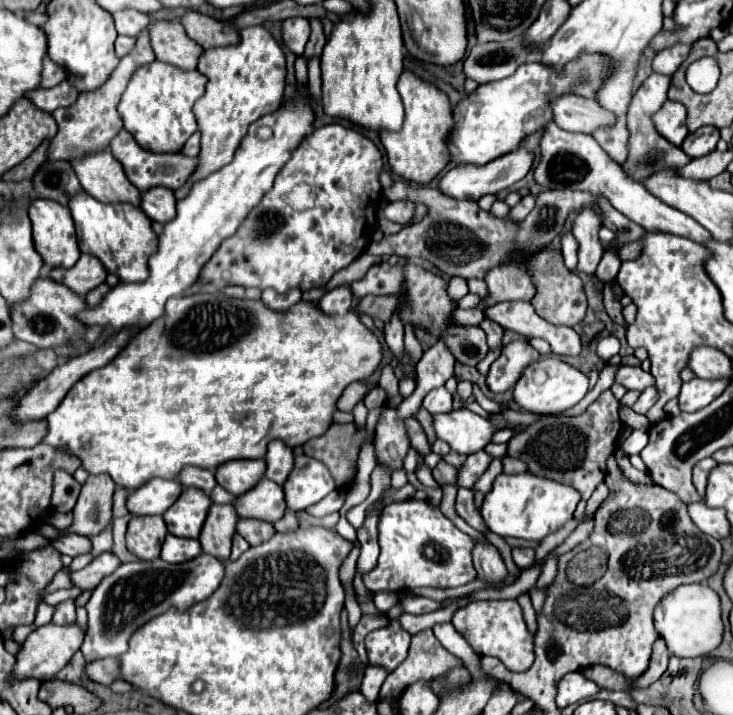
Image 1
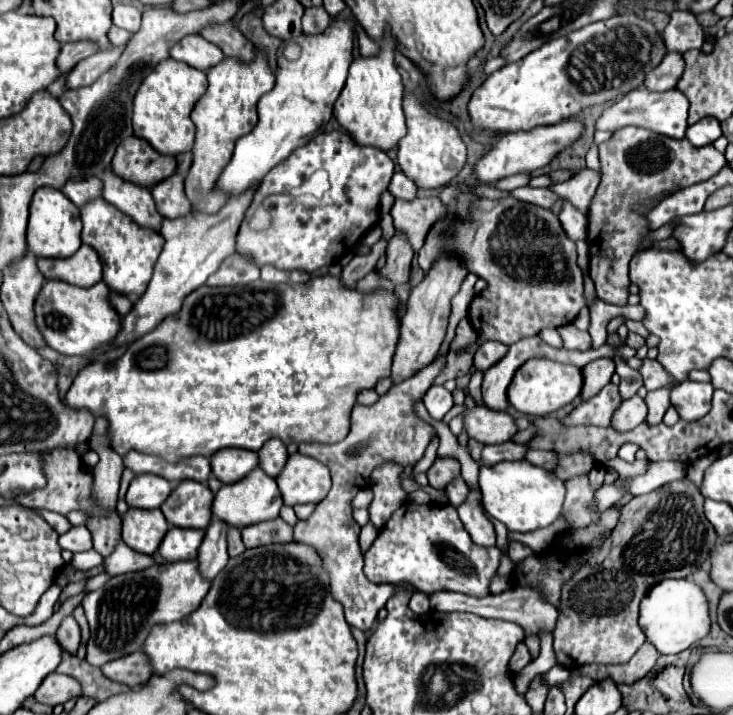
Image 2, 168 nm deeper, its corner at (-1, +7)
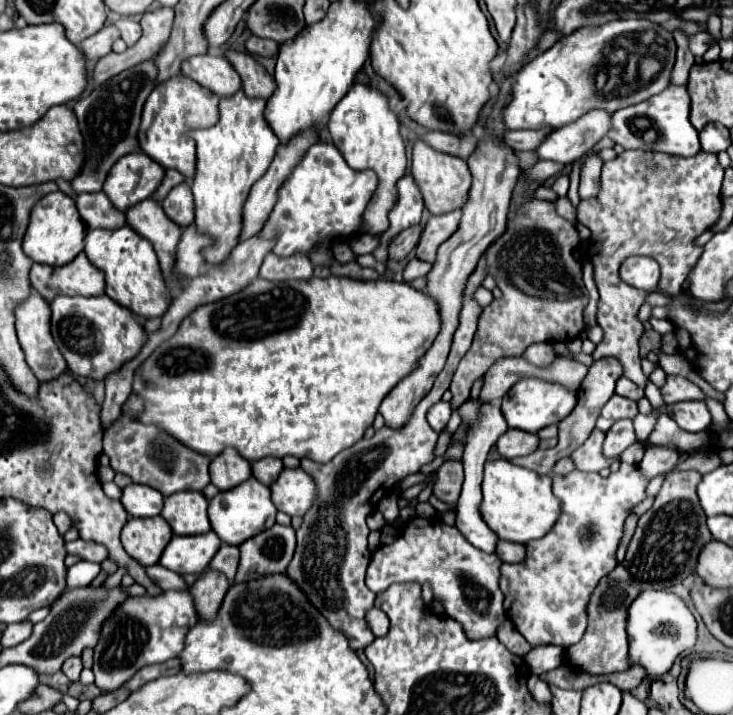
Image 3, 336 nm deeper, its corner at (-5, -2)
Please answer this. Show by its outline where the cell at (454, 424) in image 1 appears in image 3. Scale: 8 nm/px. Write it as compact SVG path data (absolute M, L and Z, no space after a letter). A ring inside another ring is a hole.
M508 429L498 441L496 441L496 447L498 447L498 453L504 457L504 459L514 459L514 457L524 457L524 455L530 455L532 451L538 449L538 435L532 435L532 433L526 433L526 431L520 431L520 429Z

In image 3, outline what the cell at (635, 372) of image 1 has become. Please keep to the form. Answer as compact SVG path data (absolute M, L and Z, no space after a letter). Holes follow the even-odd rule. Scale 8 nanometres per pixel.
M668 375L666 385L660 389L664 395L664 401L670 403L678 403L678 401L704 401L706 395L700 391L698 385L690 383L684 377L676 377L676 375Z

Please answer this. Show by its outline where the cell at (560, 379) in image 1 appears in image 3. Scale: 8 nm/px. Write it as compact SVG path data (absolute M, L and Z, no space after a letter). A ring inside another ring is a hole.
M520 379L502 399L502 415L508 421L508 427L522 429L528 433L538 433L542 427L552 423L560 423L564 417L570 415L570 409L576 405L576 395L568 393L562 385L548 383L542 379Z

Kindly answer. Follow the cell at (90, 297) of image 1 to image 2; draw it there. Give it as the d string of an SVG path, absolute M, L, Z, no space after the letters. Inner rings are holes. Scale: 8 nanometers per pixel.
M110 292L110 304L120 316L126 316L132 308L132 298L126 294L120 294L120 292Z

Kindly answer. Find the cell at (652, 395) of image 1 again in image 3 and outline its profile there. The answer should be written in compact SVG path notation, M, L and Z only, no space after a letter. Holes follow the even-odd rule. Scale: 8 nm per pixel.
M616 421L616 425L612 425L606 433L606 439L602 443L602 455L604 457L616 457L620 455L630 443L636 441L634 429L632 429L632 421Z

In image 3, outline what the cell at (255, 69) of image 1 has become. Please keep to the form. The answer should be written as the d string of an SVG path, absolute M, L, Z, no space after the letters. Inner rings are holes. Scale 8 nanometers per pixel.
M238 91L232 99L220 101L220 121L210 129L192 133L198 149L196 175L192 179L192 193L196 205L196 231L208 235L214 243L204 249L204 259L210 265L220 265L236 247L242 231L242 207L248 199L250 187L266 173L276 155L278 139L264 119L264 99L250 99Z

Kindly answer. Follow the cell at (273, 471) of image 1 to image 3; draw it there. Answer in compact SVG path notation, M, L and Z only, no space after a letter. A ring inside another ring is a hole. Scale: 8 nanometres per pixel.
M264 457L256 463L252 463L250 467L252 467L252 475L264 485L272 485L276 481L276 477L280 475L280 471L284 469L282 461L276 457Z

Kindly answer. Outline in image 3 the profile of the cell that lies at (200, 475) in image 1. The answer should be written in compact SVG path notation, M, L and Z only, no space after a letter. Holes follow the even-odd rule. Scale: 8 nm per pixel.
M132 393L128 401L122 405L120 417L112 421L110 427L104 429L104 453L110 457L110 467L118 473L128 475L134 483L142 483L160 491L164 497L184 489L202 491L210 483L208 475L210 459L202 453L188 449L158 425L140 423L138 415L142 411L144 411L144 399Z

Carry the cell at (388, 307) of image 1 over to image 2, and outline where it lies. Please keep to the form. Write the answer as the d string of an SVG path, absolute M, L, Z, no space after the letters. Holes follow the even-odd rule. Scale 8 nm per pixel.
M396 232L396 236L388 242L386 256L388 256L388 262L382 270L378 270L378 276L390 280L396 286L408 284L410 282L410 262L412 262L414 252L412 248L408 248L408 242L404 240L404 236Z

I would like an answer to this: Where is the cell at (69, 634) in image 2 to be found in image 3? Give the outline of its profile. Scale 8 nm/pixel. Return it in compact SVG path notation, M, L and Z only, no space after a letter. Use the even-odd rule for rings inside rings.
M70 657L64 667L62 667L64 675L70 679L70 681L78 681L80 679L80 671L82 671L82 661L80 657Z

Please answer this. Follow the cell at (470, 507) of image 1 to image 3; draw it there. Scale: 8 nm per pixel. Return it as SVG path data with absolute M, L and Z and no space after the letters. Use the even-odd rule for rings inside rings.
M448 461L442 467L436 469L436 479L432 493L446 503L456 503L460 497L460 487L462 487L462 463Z

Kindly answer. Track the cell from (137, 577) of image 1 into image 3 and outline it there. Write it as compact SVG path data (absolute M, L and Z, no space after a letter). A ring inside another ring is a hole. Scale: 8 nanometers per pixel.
M166 591L160 597L132 597L126 603L122 603L112 617L104 623L102 633L100 633L100 641L94 647L94 685L100 691L116 691L120 689L128 679L132 679L136 675L136 671L140 671L146 665L154 665L154 663L164 663L168 659L174 659L180 655L180 651L184 649L184 639L186 633L198 623L198 615L194 611L194 603L192 603L192 595L188 591Z

